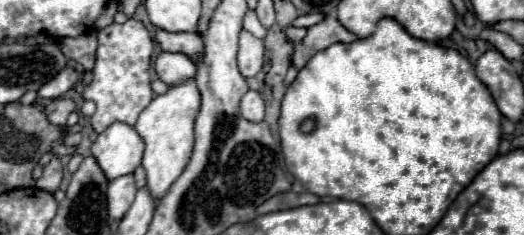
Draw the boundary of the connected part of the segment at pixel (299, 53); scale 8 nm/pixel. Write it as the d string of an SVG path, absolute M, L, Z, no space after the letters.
M326 17L322 23L308 27L308 35L296 45L296 51L292 55L292 65L300 71L314 53L334 43L354 43L356 39L358 37L348 29L344 29L336 17Z

